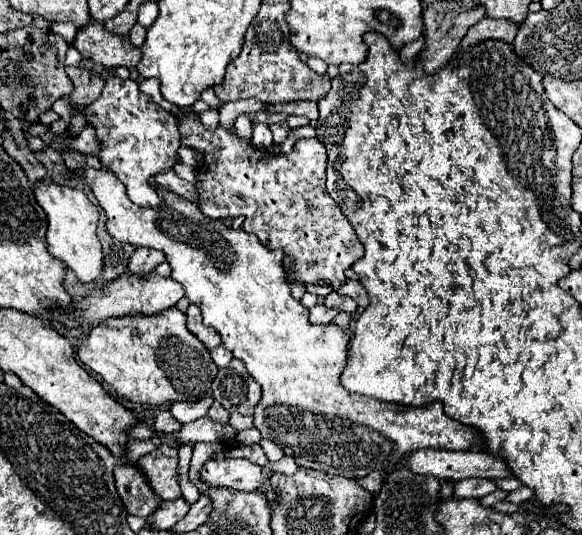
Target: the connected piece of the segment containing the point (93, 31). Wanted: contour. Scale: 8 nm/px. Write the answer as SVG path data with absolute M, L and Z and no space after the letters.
M95 16L77 32L73 46L83 58L107 68L125 66L133 70L141 60L141 50L131 44L129 36L115 36L113 32L105 30L103 20L97 20Z

